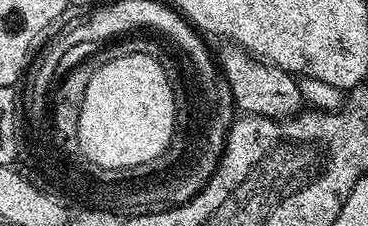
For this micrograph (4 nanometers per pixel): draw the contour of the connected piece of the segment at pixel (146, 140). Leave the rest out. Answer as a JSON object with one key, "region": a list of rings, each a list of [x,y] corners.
{"region":[[[130,53],[99,66],[90,80],[90,92],[84,93],[82,108],[82,148],[86,148],[98,164],[134,164],[139,169],[142,164],[166,155],[175,129],[173,88],[156,57],[148,53]]]}

